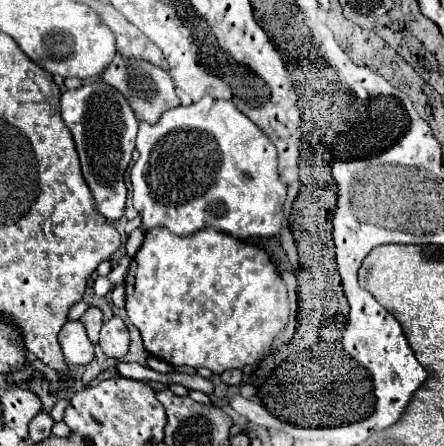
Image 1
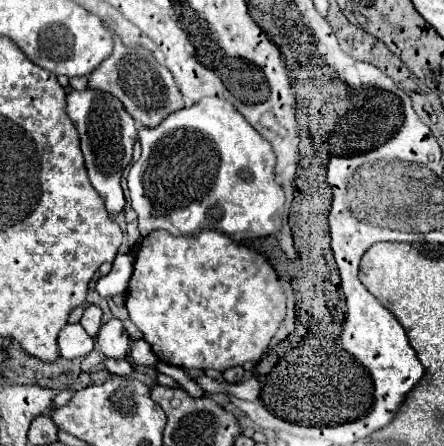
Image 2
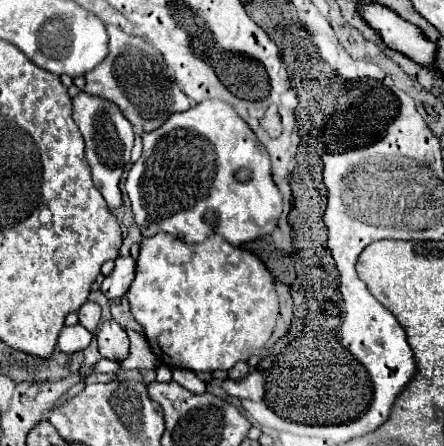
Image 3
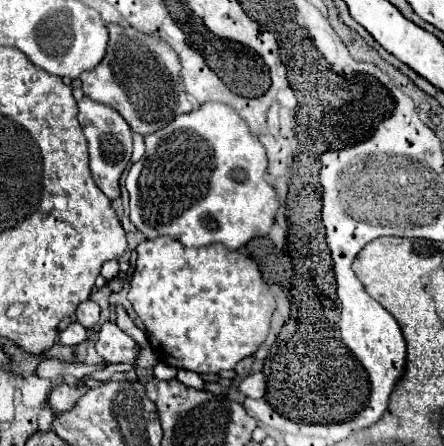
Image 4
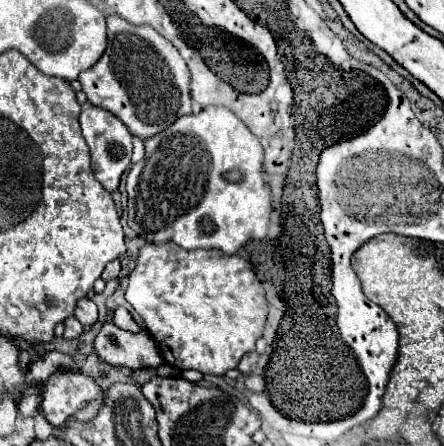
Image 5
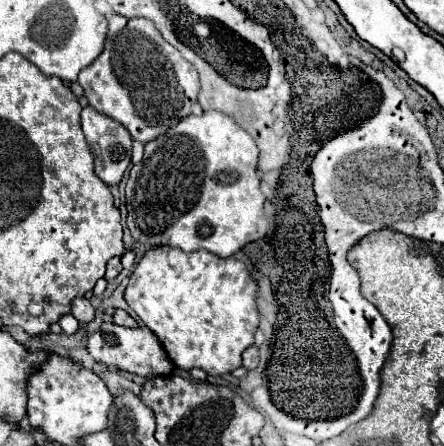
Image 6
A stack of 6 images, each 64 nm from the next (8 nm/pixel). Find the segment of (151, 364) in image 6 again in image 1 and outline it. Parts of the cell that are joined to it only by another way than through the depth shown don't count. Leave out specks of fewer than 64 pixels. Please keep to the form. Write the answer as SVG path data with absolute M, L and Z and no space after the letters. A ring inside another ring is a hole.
M112 316L108 322L104 322L98 344L104 350L104 354L110 358L120 360L126 356L126 352L130 348L130 336L128 336L128 328L122 322L122 318Z

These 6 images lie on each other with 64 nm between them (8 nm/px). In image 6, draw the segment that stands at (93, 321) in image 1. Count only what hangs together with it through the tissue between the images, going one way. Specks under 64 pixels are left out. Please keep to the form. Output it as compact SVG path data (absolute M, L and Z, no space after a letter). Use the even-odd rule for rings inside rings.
M76 298L72 302L72 316L80 322L80 324L88 324L94 320L94 306L88 302L88 298Z

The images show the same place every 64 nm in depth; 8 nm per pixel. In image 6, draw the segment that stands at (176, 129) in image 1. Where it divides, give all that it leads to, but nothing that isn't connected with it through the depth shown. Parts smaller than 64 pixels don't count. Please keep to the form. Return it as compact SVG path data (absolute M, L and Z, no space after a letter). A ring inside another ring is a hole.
M206 110L200 116L186 116L176 126L172 126L170 130L166 130L158 138L150 140L146 144L146 148L144 148L142 162L138 162L138 164L132 166L132 170L128 174L128 184L126 184L126 206L128 206L126 224L128 224L130 232L132 232L132 236L134 236L134 240L144 242L146 246L162 246L162 244L168 244L168 246L178 246L184 252L208 250L208 252L212 252L216 256L228 258L228 256L236 254L240 248L244 248L248 242L254 242L254 240L264 238L266 232L268 232L268 218L266 218L266 212L264 212L266 198L264 198L264 194L260 190L260 178L258 178L256 170L258 170L258 146L252 140L252 136L244 128L240 128L240 124L234 122L234 118L230 118L228 114L218 112L218 110Z

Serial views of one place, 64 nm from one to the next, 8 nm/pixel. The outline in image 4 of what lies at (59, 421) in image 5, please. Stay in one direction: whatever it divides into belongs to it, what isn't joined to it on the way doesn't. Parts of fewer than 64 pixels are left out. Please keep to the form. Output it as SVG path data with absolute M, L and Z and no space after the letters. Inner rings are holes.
M62 384L58 386L52 394L50 394L50 404L54 408L54 412L64 412L68 408L72 408L72 404L86 392L86 386L76 388L74 384Z

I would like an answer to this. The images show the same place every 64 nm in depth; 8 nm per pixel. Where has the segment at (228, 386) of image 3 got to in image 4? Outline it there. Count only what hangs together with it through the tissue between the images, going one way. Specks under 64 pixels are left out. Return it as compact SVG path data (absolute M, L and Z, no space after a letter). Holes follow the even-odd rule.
M262 372L248 374L244 380L240 380L238 390L244 396L248 396L248 398L264 398L264 394L266 394L266 382L264 382Z

